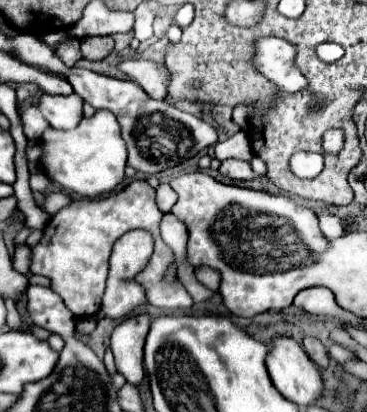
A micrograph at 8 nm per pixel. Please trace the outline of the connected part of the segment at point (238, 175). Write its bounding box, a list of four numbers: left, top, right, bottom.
[219,159,255,181]

